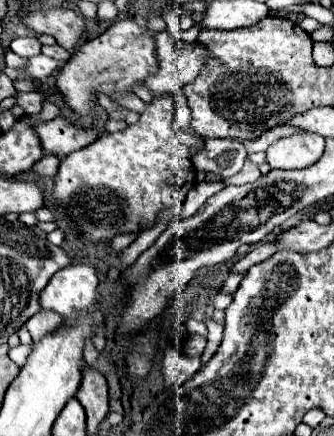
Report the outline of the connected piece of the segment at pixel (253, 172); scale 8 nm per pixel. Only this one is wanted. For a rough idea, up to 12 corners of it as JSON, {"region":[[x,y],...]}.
{"region":[[245,161],[235,177],[223,181],[225,185],[245,185],[261,177],[257,165]]}

